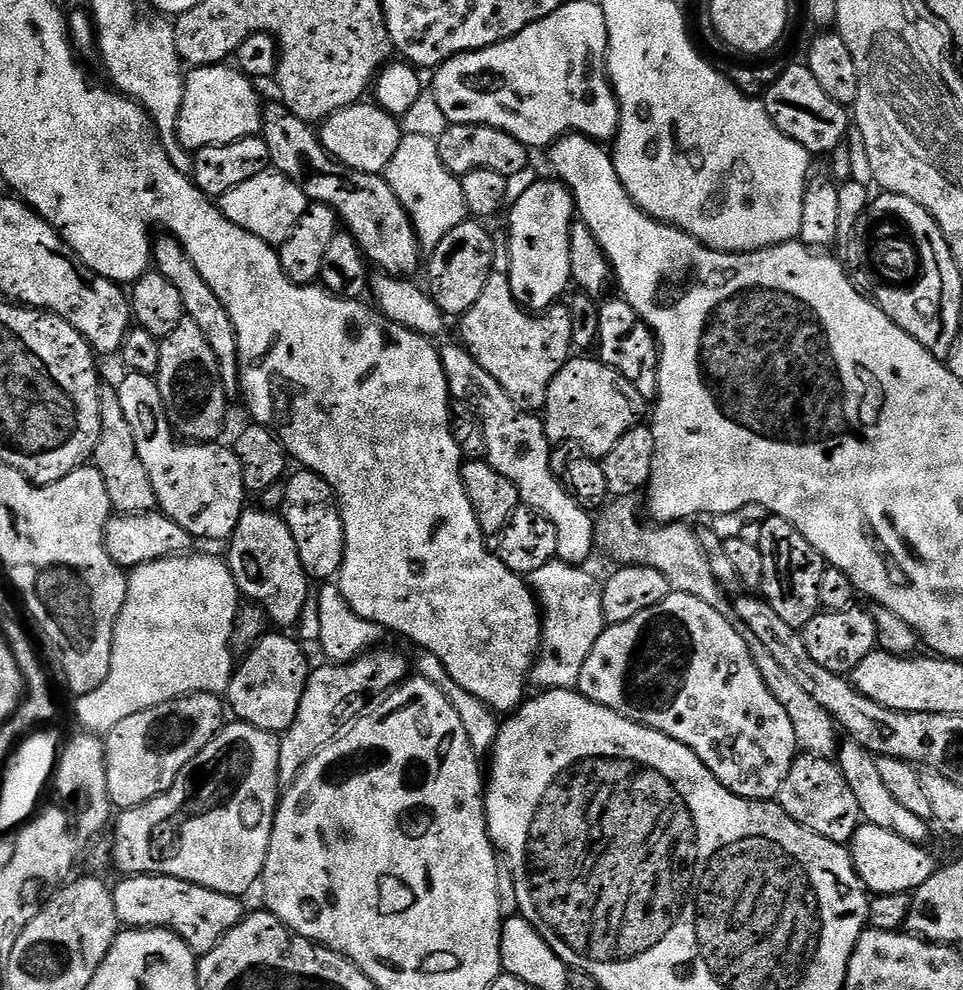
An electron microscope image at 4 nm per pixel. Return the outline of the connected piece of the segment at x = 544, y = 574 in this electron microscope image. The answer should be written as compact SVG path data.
M557 558L532 572L530 584L542 609L540 655L536 657L530 677L537 689L575 689L580 683L582 666L586 666L586 658L590 658L590 650L594 650L594 642L598 642L604 632L602 584L588 570Z

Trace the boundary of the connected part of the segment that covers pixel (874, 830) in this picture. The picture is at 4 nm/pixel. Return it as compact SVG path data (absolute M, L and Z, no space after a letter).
M867 822L861 823L850 841L852 861L860 873L860 881L869 893L878 896L903 892L911 894L922 886L922 882L930 879L937 870L938 861L926 849L924 844L915 844L890 830L882 830L882 826Z

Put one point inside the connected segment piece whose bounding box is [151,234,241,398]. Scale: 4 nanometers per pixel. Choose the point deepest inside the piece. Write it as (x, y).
(201, 305)

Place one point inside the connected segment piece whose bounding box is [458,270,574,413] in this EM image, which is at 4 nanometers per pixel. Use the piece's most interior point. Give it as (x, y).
(523, 352)

